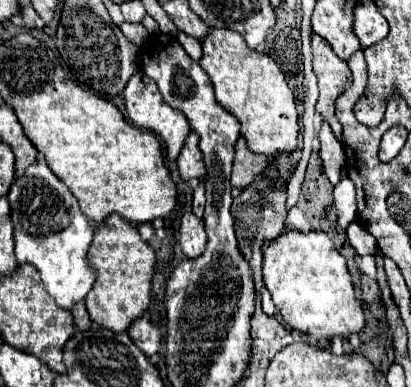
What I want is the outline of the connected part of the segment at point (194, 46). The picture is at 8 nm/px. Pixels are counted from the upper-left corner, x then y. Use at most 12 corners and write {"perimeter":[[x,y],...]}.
{"perimeter":[[185,33],[177,35],[177,41],[195,61],[199,61],[201,43]]}

